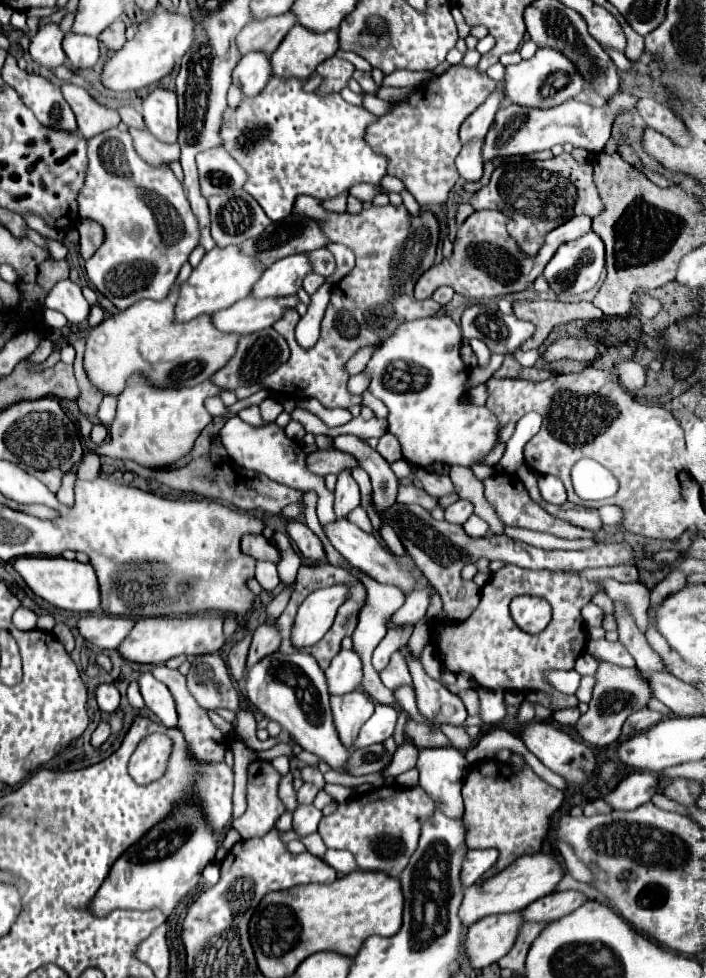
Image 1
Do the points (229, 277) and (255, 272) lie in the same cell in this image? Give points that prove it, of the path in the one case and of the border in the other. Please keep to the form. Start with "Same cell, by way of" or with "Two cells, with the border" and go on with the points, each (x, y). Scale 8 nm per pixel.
Same cell, by way of (242, 277)

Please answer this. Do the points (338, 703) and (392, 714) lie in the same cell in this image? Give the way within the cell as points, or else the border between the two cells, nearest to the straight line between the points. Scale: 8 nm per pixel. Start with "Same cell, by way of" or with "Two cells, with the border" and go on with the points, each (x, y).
Two cells, with the border (353, 748), (356, 739), (359, 737), (361, 728), (364, 726), (364, 723), (366, 723), (366, 721), (374, 714), (376, 704)

